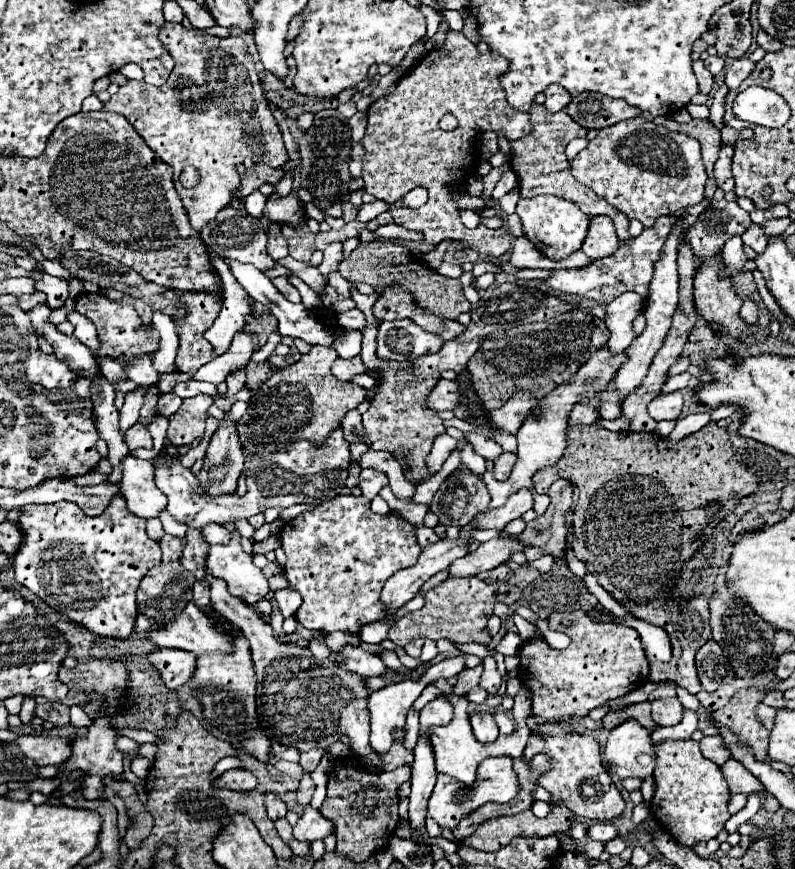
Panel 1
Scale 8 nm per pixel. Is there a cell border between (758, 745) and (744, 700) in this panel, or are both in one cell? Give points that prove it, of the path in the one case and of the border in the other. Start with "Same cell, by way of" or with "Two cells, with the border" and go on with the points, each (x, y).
Same cell, by way of (754, 732), (744, 720)

